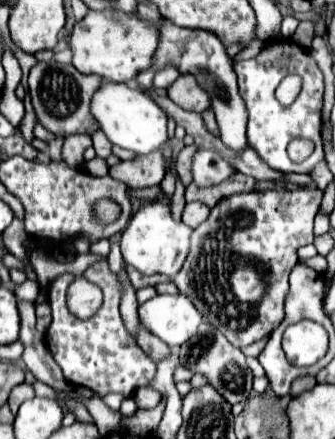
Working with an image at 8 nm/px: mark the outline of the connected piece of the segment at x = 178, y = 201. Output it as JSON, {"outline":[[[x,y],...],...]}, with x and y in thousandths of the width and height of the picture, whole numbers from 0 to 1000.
{"outline":[[[534,421],[522,431],[522,444],[516,444],[516,494],[522,499],[540,499],[540,485],[546,485],[546,472],[552,472],[552,426]]]}

